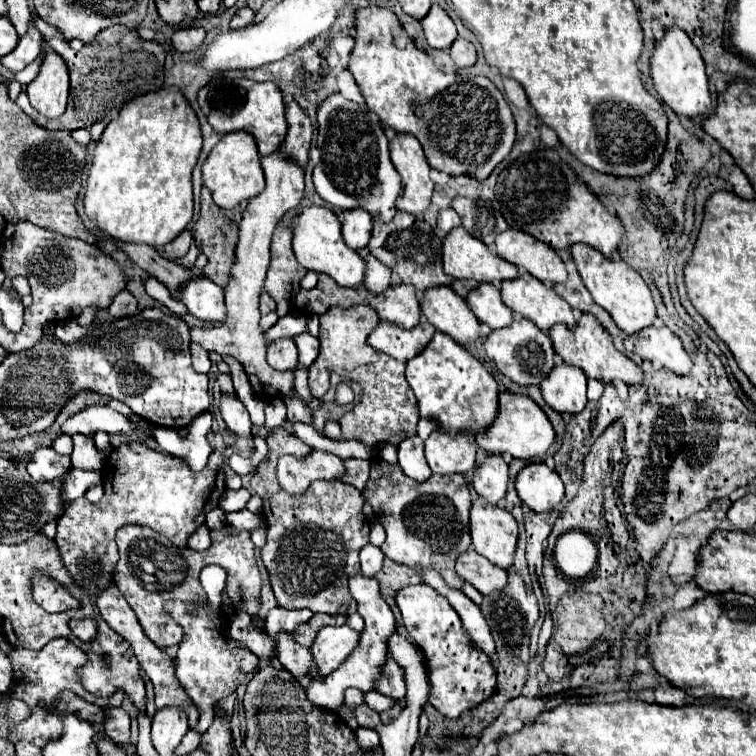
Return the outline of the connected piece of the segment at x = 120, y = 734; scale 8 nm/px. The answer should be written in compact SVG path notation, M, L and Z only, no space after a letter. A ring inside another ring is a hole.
M118 707L118 709L106 709L104 719L104 733L116 741L128 755L134 755L134 745L130 741L130 715Z

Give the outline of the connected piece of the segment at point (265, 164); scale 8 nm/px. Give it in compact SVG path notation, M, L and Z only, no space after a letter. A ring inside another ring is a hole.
M282 147L276 153L262 157L262 169L266 175L266 189L260 195L252 197L242 213L240 239L238 239L238 247L236 247L236 265L232 267L232 279L230 279L228 287L224 289L228 319L222 325L218 325L216 329L194 327L190 331L190 335L204 349L216 351L220 355L230 355L238 363L242 363L254 393L262 401L280 397L288 405L288 421L310 423L312 421L310 411L306 409L306 405L298 397L292 395L294 375L290 371L274 371L266 363L266 343L262 339L264 331L258 325L258 321L260 321L258 297L260 297L260 289L264 285L266 269L270 263L270 237L272 237L272 231L276 229L276 225L280 223L282 215L300 205L300 201L304 197L304 169L300 169L300 165L296 165L296 161L288 161L288 157L284 157L284 153L282 153Z

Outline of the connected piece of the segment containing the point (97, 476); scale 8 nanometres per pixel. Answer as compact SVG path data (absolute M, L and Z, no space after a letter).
M72 469L64 481L64 501L74 501L78 497L84 497L92 485L100 483L102 483L102 471Z

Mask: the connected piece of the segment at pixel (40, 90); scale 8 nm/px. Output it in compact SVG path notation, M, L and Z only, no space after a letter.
M52 49L46 51L38 77L28 85L30 105L44 117L56 119L68 105L70 79L64 59Z

